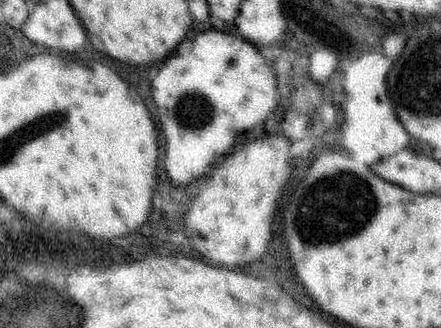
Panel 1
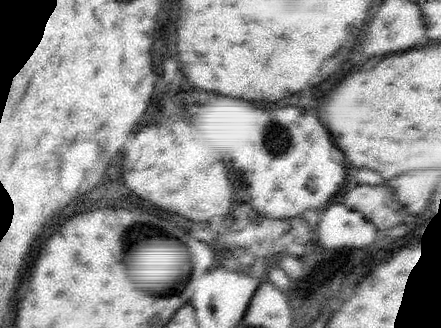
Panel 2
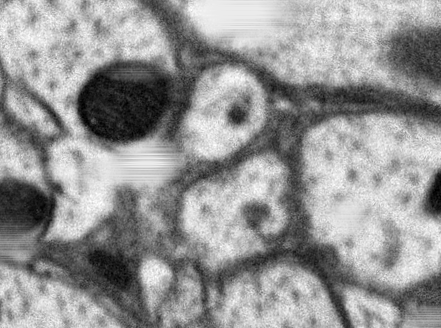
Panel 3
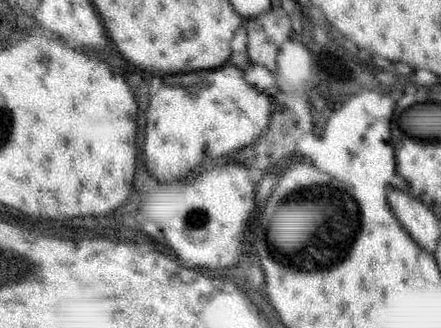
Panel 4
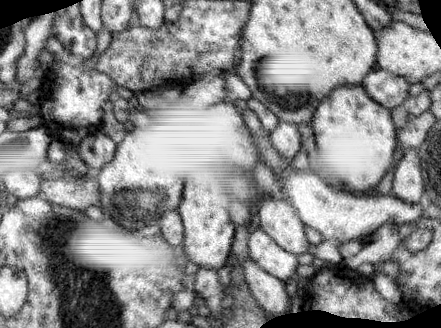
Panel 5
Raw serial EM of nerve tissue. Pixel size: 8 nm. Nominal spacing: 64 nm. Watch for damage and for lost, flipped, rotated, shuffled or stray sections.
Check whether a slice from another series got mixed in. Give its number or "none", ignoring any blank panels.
5

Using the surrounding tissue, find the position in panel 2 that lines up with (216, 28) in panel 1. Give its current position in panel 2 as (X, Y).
(350, 186)

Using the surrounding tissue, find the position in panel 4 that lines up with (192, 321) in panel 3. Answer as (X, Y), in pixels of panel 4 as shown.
(257, 14)

